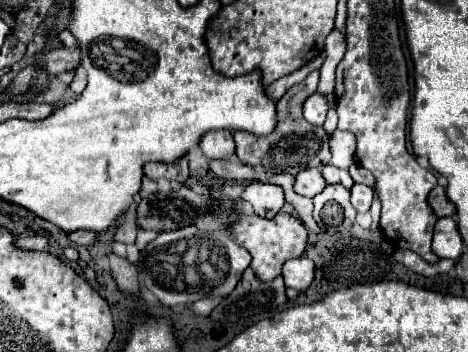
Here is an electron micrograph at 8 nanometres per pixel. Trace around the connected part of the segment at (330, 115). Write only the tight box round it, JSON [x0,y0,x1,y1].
[323,96,338,137]

